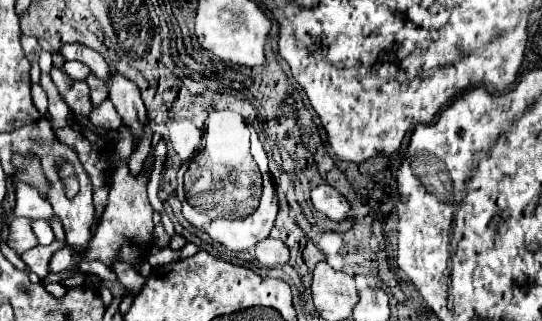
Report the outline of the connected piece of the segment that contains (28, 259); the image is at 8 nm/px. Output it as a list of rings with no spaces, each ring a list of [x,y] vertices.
[[[53,241],[53,243],[47,245],[47,247],[45,247],[45,245],[37,245],[37,247],[29,249],[29,251],[25,251],[25,253],[21,255],[21,259],[29,265],[29,269],[31,269],[33,273],[37,273],[37,275],[43,279],[49,274],[49,259],[51,259],[53,253],[59,251],[61,247],[65,247],[65,245],[59,243],[59,241]]]

